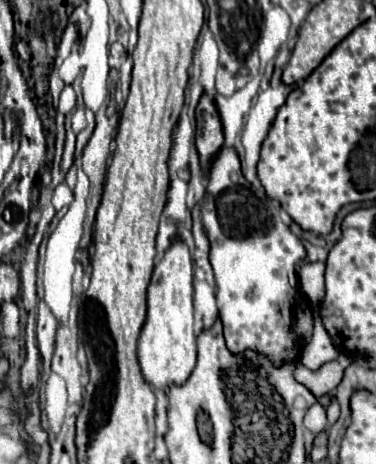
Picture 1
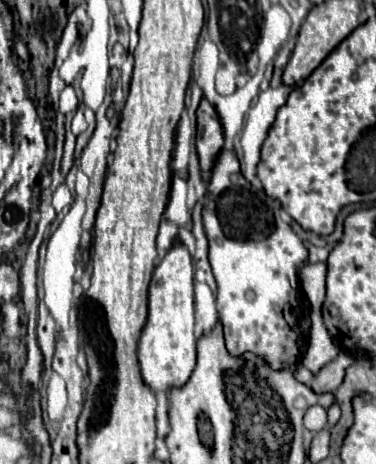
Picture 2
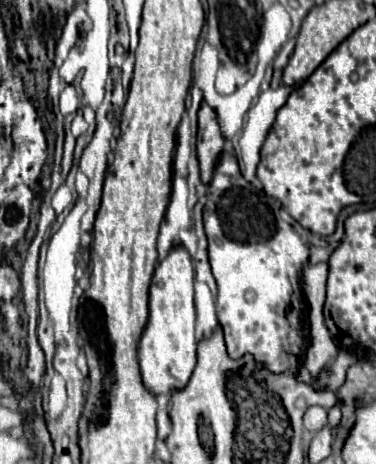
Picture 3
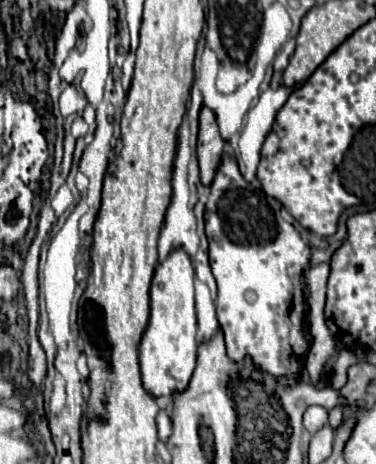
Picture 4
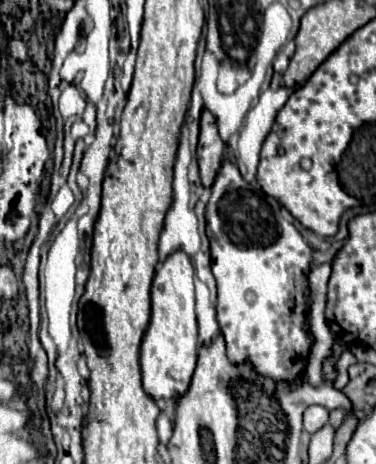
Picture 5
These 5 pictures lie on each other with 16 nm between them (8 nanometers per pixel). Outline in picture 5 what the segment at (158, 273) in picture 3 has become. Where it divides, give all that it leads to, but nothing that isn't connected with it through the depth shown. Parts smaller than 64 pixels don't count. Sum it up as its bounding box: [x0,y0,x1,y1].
[140,250,198,400]

